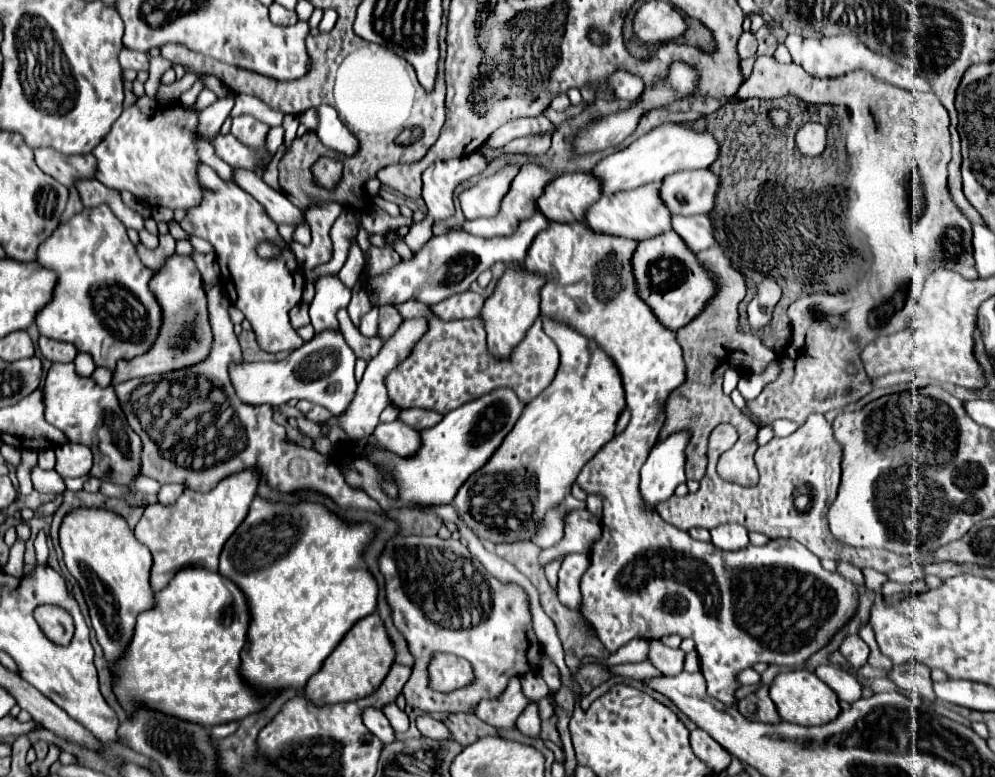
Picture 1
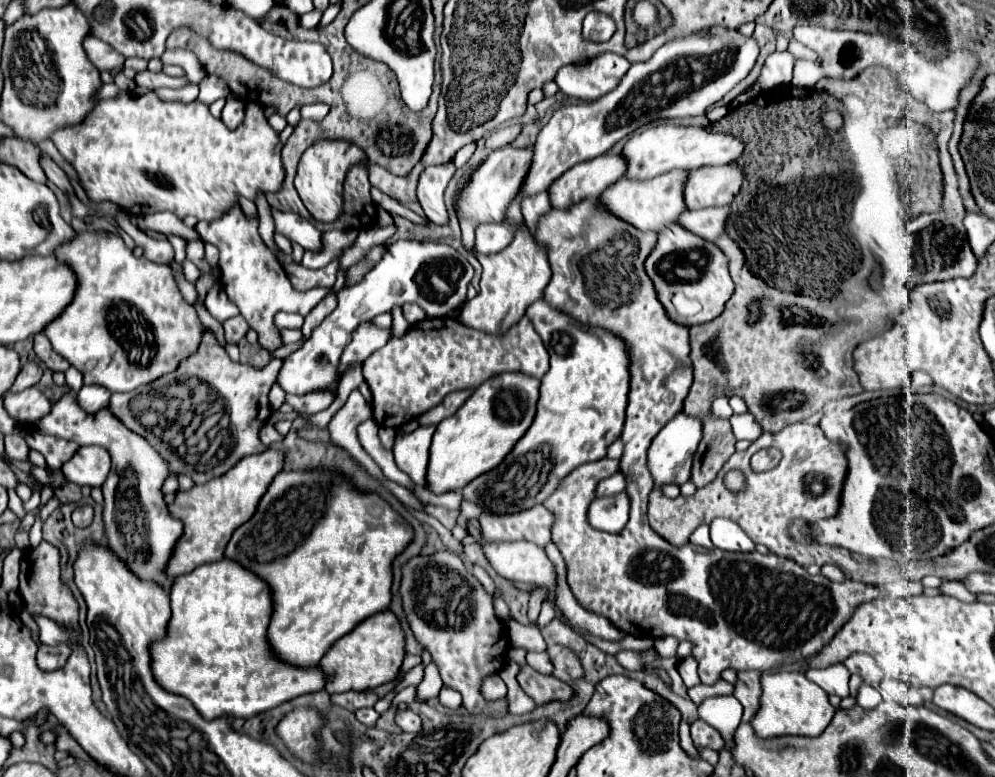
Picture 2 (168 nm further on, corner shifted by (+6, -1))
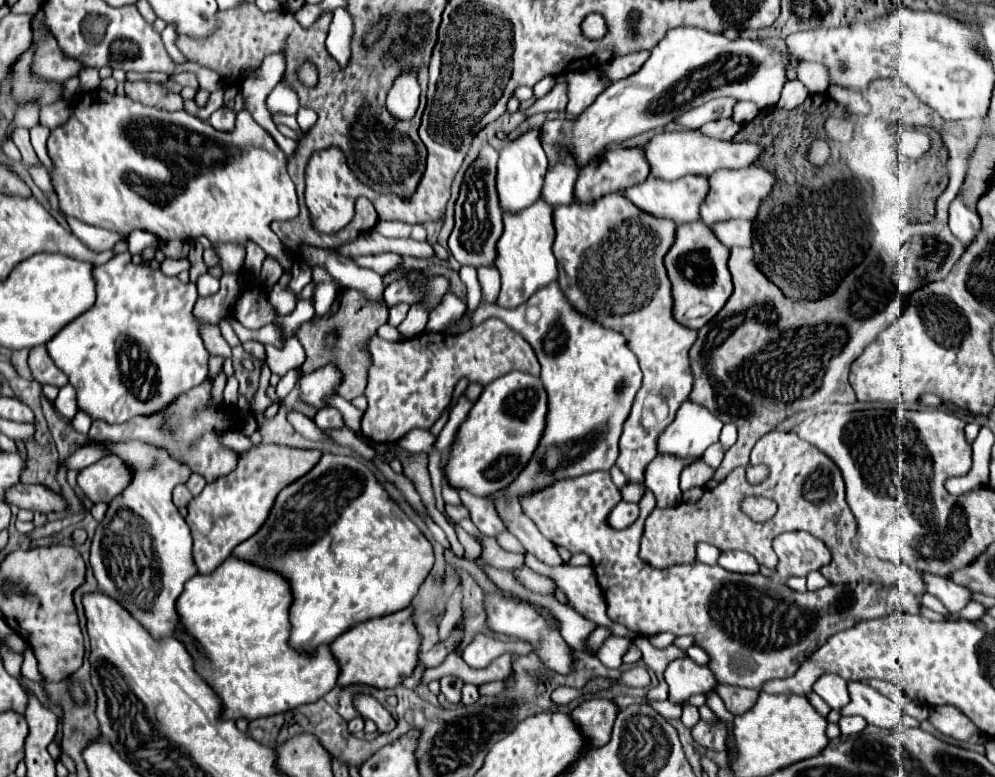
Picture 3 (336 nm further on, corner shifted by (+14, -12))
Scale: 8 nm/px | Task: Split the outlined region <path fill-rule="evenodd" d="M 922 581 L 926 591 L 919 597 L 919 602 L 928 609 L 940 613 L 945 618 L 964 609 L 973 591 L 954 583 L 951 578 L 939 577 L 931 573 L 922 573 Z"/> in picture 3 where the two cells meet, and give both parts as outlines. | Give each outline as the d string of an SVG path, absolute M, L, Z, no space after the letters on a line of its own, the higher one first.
M922 573L922 581L926 585L927 593L931 593L942 601L943 606L950 611L950 614L964 609L970 600L973 591L954 583L951 578L939 577L931 573Z
M923 593L921 597L919 597L919 602L928 609L932 609L932 611L936 611L936 613L940 613L940 615L944 616L945 618L949 617L950 611L947 610L945 606L943 606L942 601L935 597L931 593Z

